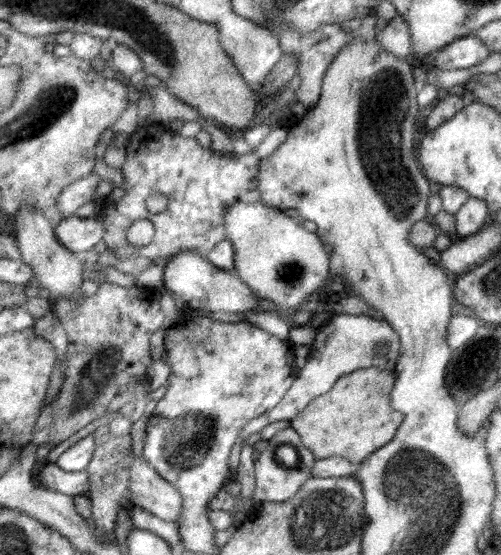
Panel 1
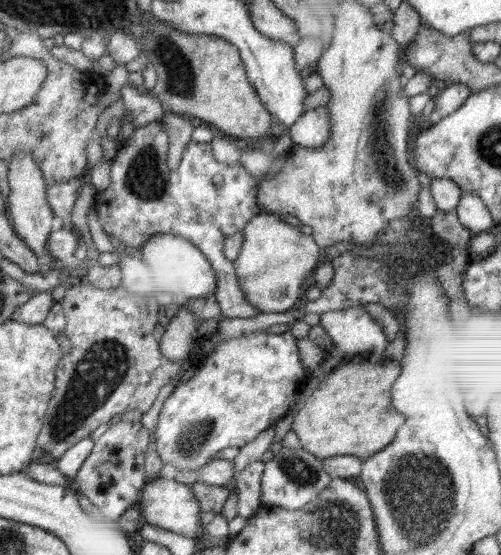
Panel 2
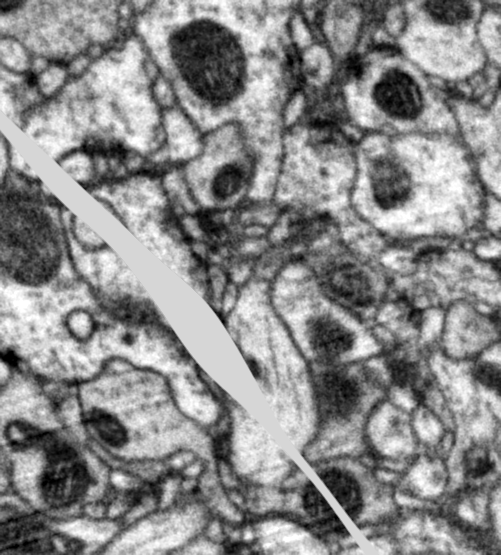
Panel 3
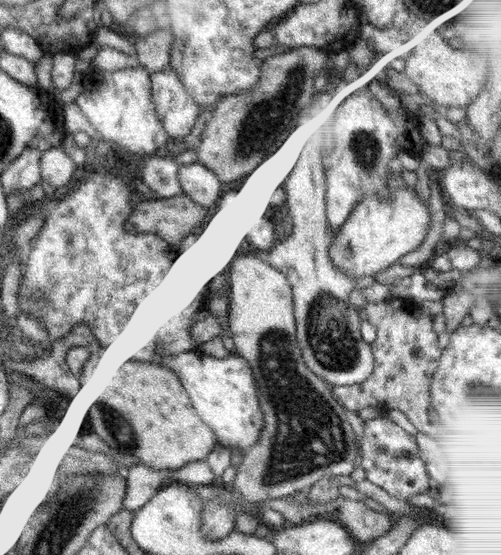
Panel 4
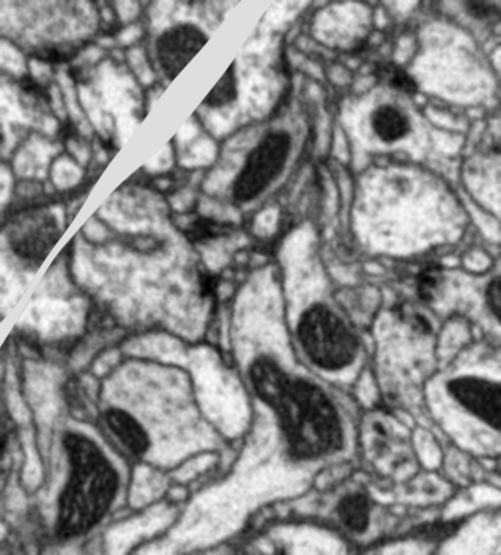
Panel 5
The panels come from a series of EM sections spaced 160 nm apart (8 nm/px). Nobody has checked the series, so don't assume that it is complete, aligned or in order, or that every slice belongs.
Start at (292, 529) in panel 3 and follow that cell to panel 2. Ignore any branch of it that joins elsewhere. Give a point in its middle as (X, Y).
(165, 503)

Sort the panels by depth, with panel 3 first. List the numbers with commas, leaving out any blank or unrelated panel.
3, 5, 4, 2, 1

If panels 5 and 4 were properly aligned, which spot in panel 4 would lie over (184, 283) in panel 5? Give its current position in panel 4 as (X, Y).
(156, 261)

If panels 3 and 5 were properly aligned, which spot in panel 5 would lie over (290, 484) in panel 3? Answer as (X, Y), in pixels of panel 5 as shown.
(305, 491)

